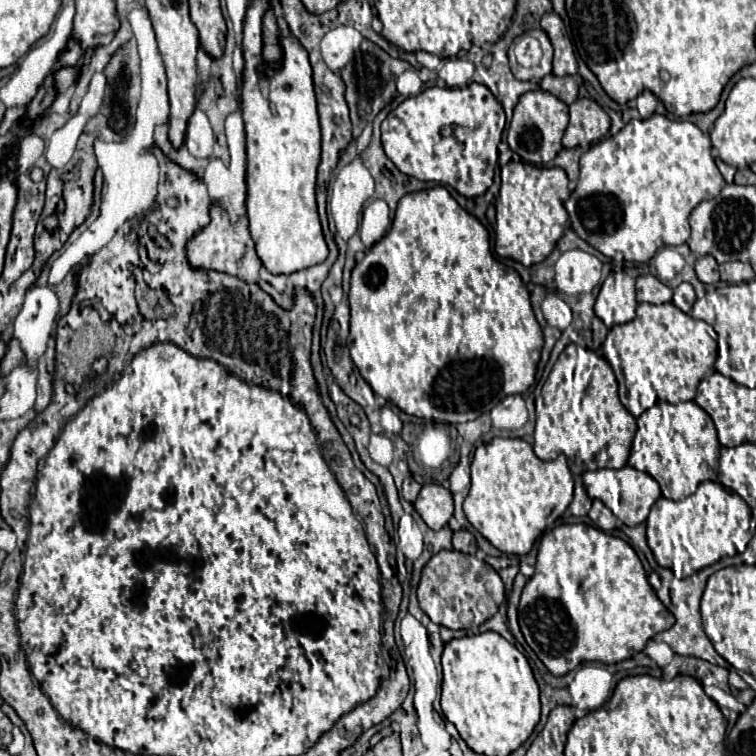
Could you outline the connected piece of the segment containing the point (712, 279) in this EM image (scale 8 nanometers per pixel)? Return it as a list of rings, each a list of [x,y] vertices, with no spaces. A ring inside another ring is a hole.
[[[713,256],[697,258],[695,272],[703,284],[717,284],[719,282],[719,270],[717,270],[717,262]]]

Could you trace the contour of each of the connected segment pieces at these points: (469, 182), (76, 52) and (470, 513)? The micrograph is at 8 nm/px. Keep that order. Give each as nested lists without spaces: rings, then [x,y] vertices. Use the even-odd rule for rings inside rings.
[[[471,82],[463,88],[427,88],[417,96],[407,98],[381,124],[381,140],[385,154],[391,162],[407,176],[425,182],[437,182],[455,188],[465,198],[475,198],[487,192],[493,184],[493,174],[497,166],[497,144],[505,128],[505,112],[497,98],[483,84]]]
[[[69,40],[69,42],[67,42],[67,46],[65,46],[65,50],[61,50],[59,60],[55,62],[53,70],[61,68],[61,66],[75,66],[75,64],[79,62],[79,58],[81,58],[81,56],[83,56],[83,50],[79,48],[79,44],[77,44],[77,42],[73,42],[73,40]]]
[[[493,438],[489,444],[477,446],[471,462],[471,490],[463,502],[463,510],[473,528],[487,538],[497,550],[507,554],[527,554],[533,542],[545,532],[553,528],[555,520],[567,510],[573,500],[573,474],[569,470],[567,458],[557,456],[551,462],[539,460],[533,454],[531,444],[519,438]]]

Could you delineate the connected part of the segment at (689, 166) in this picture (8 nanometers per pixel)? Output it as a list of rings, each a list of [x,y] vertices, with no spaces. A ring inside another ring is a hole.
[[[653,114],[651,118],[645,118],[645,120],[631,120],[627,122],[625,128],[621,128],[615,136],[609,136],[601,142],[597,142],[589,152],[585,152],[581,156],[581,174],[579,174],[579,182],[577,182],[577,188],[575,192],[571,194],[571,198],[565,202],[565,208],[569,212],[569,220],[571,220],[571,228],[579,234],[579,238],[583,238],[585,242],[589,242],[595,250],[599,250],[603,256],[607,258],[613,258],[613,260],[627,260],[627,262],[649,262],[655,252],[663,246],[679,246],[679,244],[685,244],[687,238],[689,238],[689,214],[691,210],[701,202],[701,200],[711,200],[715,198],[721,188],[723,188],[723,176],[719,174],[717,166],[715,166],[715,160],[711,156],[711,140],[709,140],[709,134],[701,132],[695,124],[691,122],[675,122],[675,120],[669,120],[667,116],[661,116],[661,114]]]

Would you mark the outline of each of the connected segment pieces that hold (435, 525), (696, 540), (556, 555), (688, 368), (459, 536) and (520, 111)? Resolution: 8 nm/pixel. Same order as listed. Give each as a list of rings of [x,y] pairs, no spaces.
[[[439,484],[423,486],[413,506],[431,530],[441,530],[449,524],[449,518],[453,516],[451,492]]]
[[[701,482],[693,494],[681,500],[660,497],[653,504],[647,518],[647,542],[659,566],[673,570],[677,578],[686,578],[723,556],[743,552],[752,538],[749,520],[751,509],[739,494],[731,494],[731,490],[719,486],[719,482]]]
[[[563,524],[543,534],[535,574],[521,594],[519,626],[551,674],[563,676],[581,662],[627,660],[673,622],[627,542],[585,524]]]
[[[667,302],[661,306],[639,304],[635,320],[609,330],[603,356],[617,376],[621,404],[635,418],[660,400],[677,404],[695,398],[699,382],[707,372],[715,372],[717,340],[707,334],[708,327]]]
[[[459,530],[453,534],[453,548],[459,552],[465,552],[465,554],[471,554],[471,556],[479,556],[477,542],[467,530]]]
[[[543,90],[527,92],[521,96],[519,104],[515,106],[506,141],[509,142],[511,150],[517,152],[525,162],[537,164],[537,166],[547,164],[559,154],[559,150],[563,150],[561,138],[563,138],[567,124],[569,124],[569,114],[563,102],[559,102],[555,96]]]

